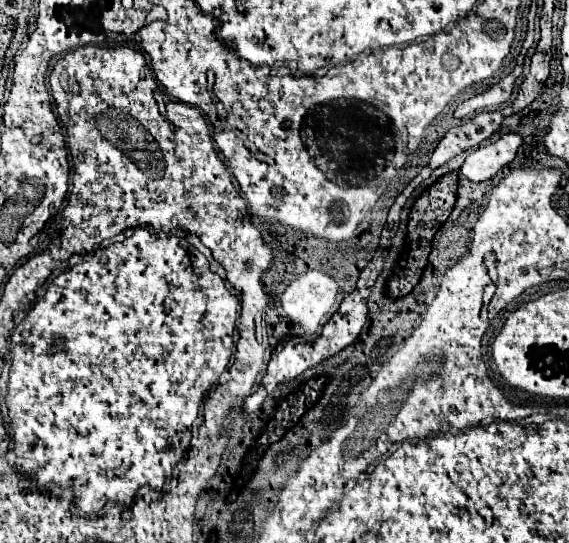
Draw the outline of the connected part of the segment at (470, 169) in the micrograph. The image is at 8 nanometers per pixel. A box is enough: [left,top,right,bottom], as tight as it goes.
[460,133,522,181]

